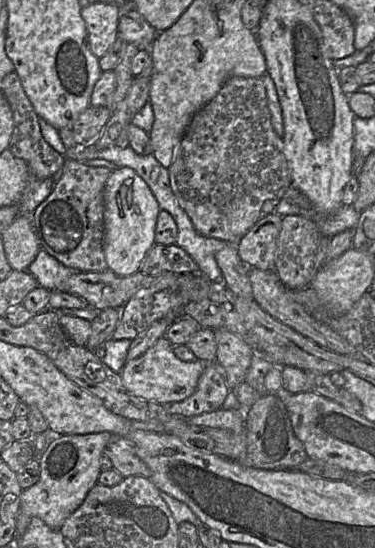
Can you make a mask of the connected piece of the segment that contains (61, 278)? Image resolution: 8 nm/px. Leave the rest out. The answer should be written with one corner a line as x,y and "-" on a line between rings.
44,249
39,250
27,271
36,279
39,286
49,291
57,290
57,286
64,283
71,274
81,273
64,266

